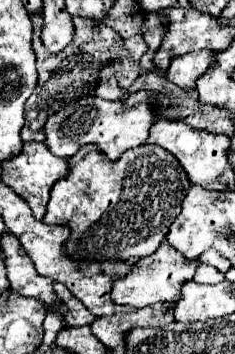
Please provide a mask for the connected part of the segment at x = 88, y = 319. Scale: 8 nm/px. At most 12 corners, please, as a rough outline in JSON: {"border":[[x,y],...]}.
{"border":[[62,283],[54,291],[68,325],[92,325],[96,317]]}

